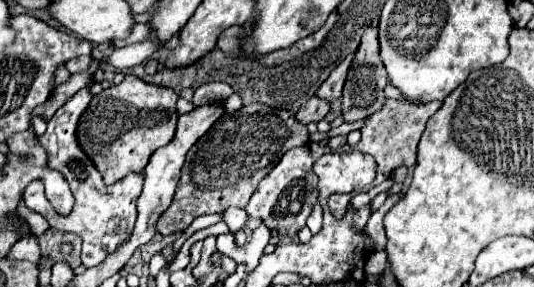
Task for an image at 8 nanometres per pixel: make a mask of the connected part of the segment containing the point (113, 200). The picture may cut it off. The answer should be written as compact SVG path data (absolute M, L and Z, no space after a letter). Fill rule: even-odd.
M89 87L81 89L77 95L73 95L61 109L57 109L57 113L47 121L47 131L45 135L39 137L39 143L45 147L47 157L49 157L49 167L57 169L65 175L67 183L71 185L73 197L75 197L75 205L73 211L67 217L59 215L51 206L49 201L43 195L43 185L39 181L33 181L23 197L25 197L25 205L35 211L41 213L51 227L59 229L59 231L71 231L77 233L83 239L83 251L81 251L81 259L85 267L93 267L99 261L103 261L109 253L113 253L131 233L135 219L137 219L137 209L135 203L141 195L141 187L143 187L143 175L127 175L123 181L107 187L99 175L99 171L93 167L93 163L89 161L89 157L83 153L83 149L77 143L77 123L79 117L83 113L83 109L87 109L89 101L91 101L91 93Z

